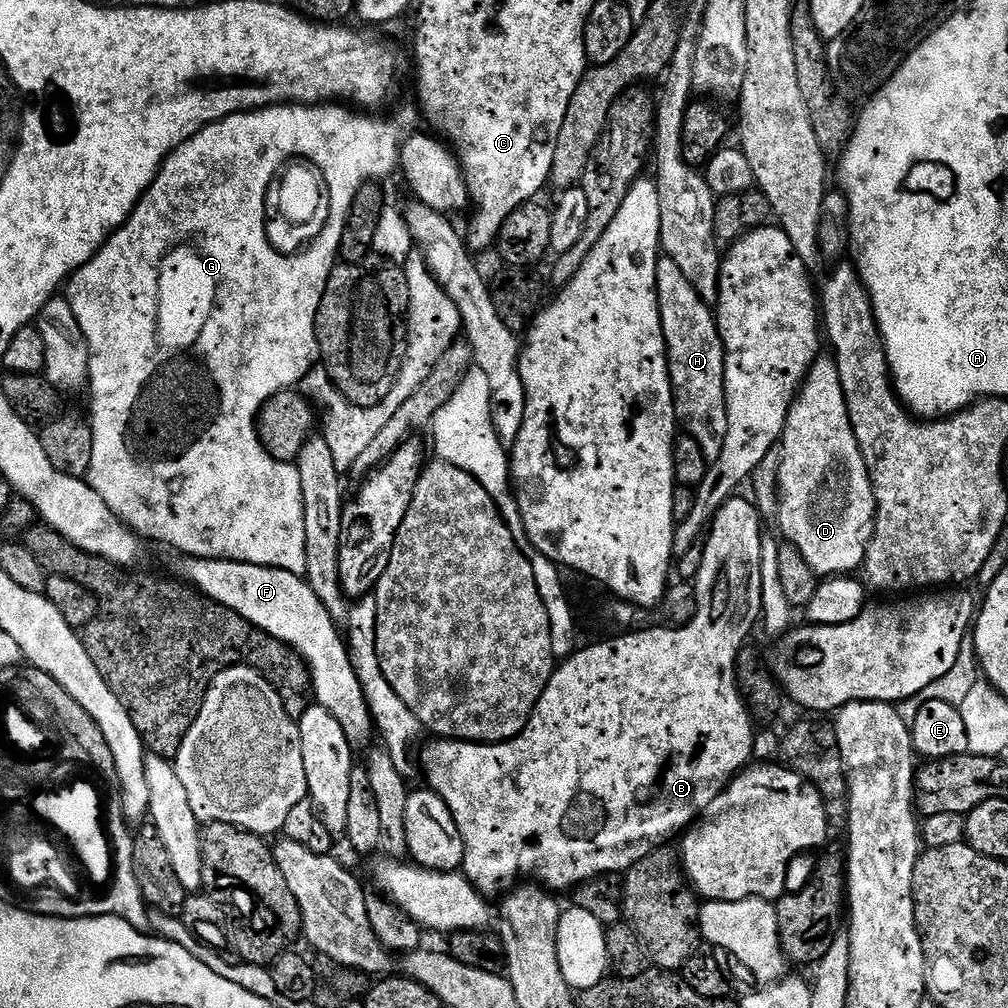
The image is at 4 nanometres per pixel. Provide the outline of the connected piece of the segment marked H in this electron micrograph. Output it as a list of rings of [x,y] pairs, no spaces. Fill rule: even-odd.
[[[662,258],[656,267],[656,293],[660,303],[660,317],[664,341],[668,347],[668,373],[672,383],[672,397],[676,403],[676,419],[679,427],[702,446],[702,454],[711,462],[722,454],[722,446],[728,429],[728,411],[724,393],[724,343],[716,325],[713,309],[701,298],[694,286],[686,282],[686,277],[674,262]]]

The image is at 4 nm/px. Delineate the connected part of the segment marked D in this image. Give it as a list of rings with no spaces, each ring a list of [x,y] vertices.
[[[817,355],[812,368],[805,376],[799,393],[793,400],[784,423],[784,434],[778,445],[778,517],[783,539],[794,545],[798,554],[806,558],[806,566],[814,570],[817,577],[831,578],[852,574],[863,565],[870,538],[874,534],[876,521],[876,499],[862,458],[858,440],[850,426],[850,414],[846,410],[846,398],[842,382],[838,378],[838,366],[831,355]]]

